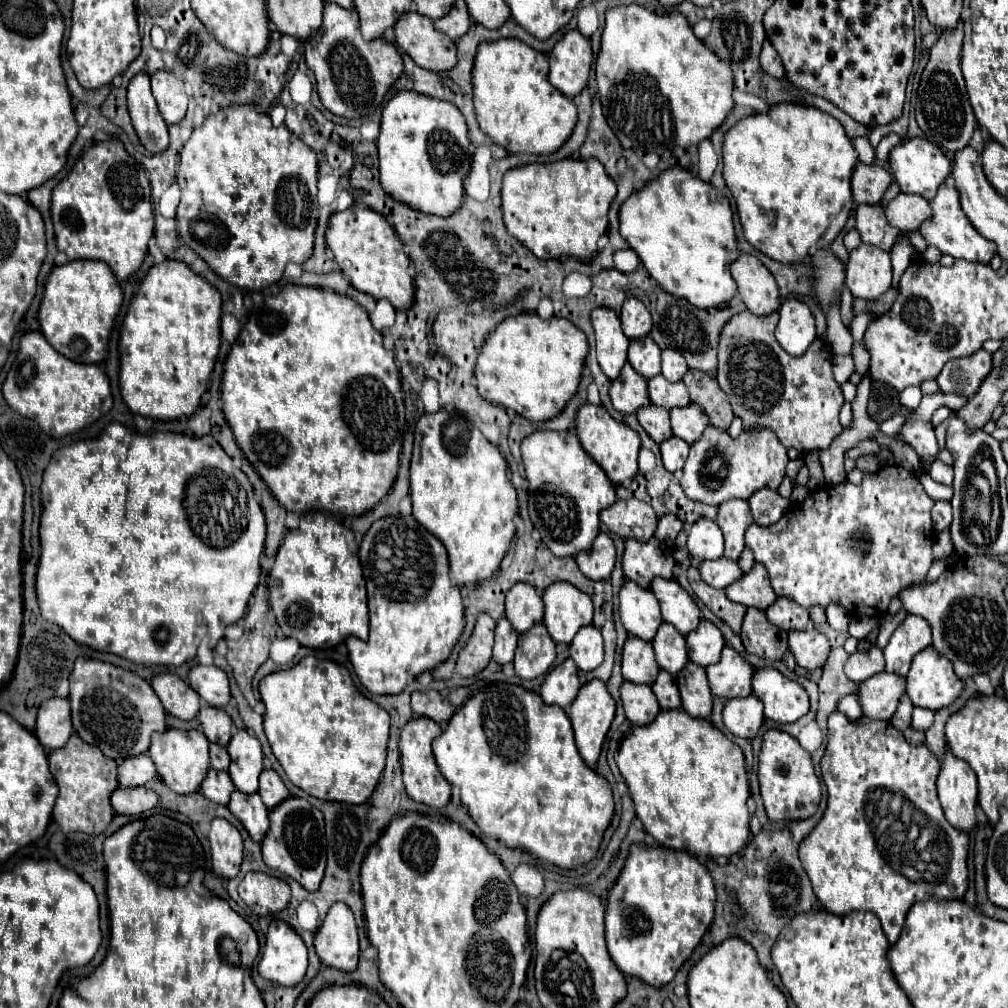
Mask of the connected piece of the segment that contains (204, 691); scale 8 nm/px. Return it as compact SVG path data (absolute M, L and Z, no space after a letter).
M196 665L188 673L190 687L212 707L224 707L230 701L228 677L216 665Z

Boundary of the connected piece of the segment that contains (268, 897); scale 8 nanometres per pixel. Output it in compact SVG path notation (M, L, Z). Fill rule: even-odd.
M246 873L238 885L242 901L258 915L276 915L290 901L290 887L284 879L268 873Z

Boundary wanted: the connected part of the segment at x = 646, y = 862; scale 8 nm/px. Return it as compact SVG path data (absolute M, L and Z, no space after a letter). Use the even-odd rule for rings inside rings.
M632 845L626 863L606 895L606 945L616 967L628 977L640 977L648 985L662 987L670 983L682 963L700 943L714 917L716 889L712 877L696 857L664 847Z

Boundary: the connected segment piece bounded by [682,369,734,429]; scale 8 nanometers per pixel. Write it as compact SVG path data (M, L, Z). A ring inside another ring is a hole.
M688 369L686 375L682 377L682 383L686 385L692 403L698 403L706 415L710 417L710 423L720 429L728 429L734 413L728 403L728 397L722 393L718 381L698 369Z

